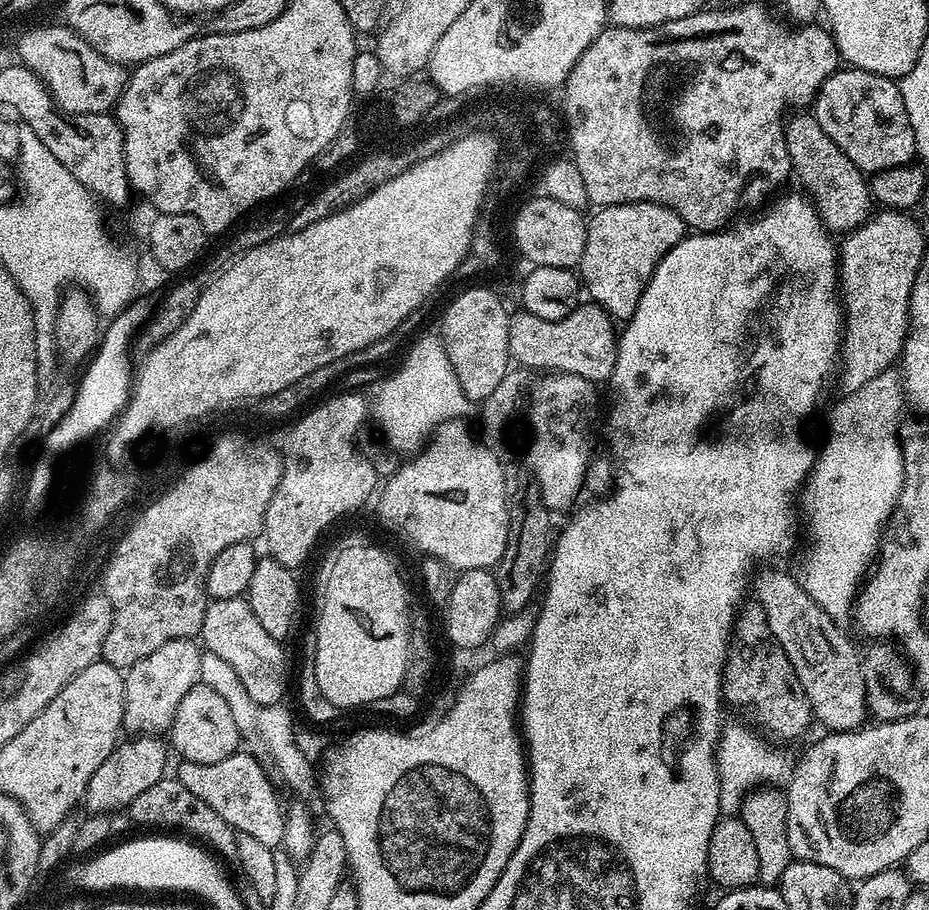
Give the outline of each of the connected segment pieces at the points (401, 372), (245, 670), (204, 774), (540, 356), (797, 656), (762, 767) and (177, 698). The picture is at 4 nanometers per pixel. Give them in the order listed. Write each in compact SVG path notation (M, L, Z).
M432 336L414 341L400 369L390 373L370 396L371 419L372 416L376 419L388 447L400 454L419 453L433 439L440 425L463 417L463 412L470 407L468 396L458 386L458 378L446 358L444 341Z
M244 596L212 600L204 612L199 639L207 651L222 658L222 662L238 674L238 682L246 686L246 694L250 694L256 704L280 704L283 701L284 691L288 688L285 645L266 634L266 629L259 624L258 618L254 618L254 610L250 610Z
M237 750L230 758L214 764L181 763L174 776L190 790L190 794L202 798L210 810L215 810L232 827L233 833L250 834L254 842L276 850L284 843L286 814L282 808L280 810L271 782L251 759L255 760L247 751Z
M591 302L581 303L573 312L566 314L566 318L547 320L546 318L534 318L534 314L523 310L513 311L508 318L508 329L510 330L509 357L516 360L521 369L537 368L540 374L559 374L565 372L571 376L580 376L589 382L607 381L608 376L614 370L616 361L616 342L618 339L617 329L614 321L605 308L600 308Z
M768 568L752 580L755 599L763 607L773 640L779 645L794 667L798 682L810 700L812 715L826 726L827 731L856 731L867 719L865 680L859 651L846 640L836 644L830 630L833 617L801 587L799 581L780 570Z
M725 723L720 742L716 745L716 769L720 775L720 810L724 814L739 813L741 802L753 788L771 785L780 775L785 775L784 756L776 749L779 747L762 738L761 733L753 730L747 723L744 724Z
M195 639L175 640L166 646L160 646L158 650L154 650L154 654L146 654L146 658L128 667L123 673L123 727L125 729L144 728L140 730L151 730L153 733L167 733L172 727L174 714L178 712L178 702L182 702L184 695L194 685L201 683L201 655L201 645Z

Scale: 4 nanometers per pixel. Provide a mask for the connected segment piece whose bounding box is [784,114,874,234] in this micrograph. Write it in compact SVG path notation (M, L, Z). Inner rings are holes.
M792 114L784 121L784 141L794 176L800 179L803 195L812 201L829 233L847 234L862 226L873 215L874 201L868 191L868 180L860 166L850 162L811 114Z

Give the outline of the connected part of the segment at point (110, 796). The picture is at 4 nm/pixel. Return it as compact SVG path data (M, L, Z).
M144 734L137 744L121 743L113 752L110 758L106 758L106 762L102 762L102 766L98 766L98 770L94 770L94 778L90 778L90 782L84 791L84 799L82 808L89 812L89 817L104 818L108 812L123 813L134 802L134 798L138 798L138 794L143 794L145 790L150 790L150 786L154 786L154 782L165 779L164 763L167 762L170 752L167 747L164 748L151 735Z

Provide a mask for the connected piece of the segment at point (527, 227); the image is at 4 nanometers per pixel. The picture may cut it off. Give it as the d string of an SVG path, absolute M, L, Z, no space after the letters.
M536 194L516 212L512 220L512 236L520 247L520 252L529 261L529 265L558 266L575 269L582 258L582 250L586 246L588 226L577 209L562 206L562 202L554 202L549 196Z

